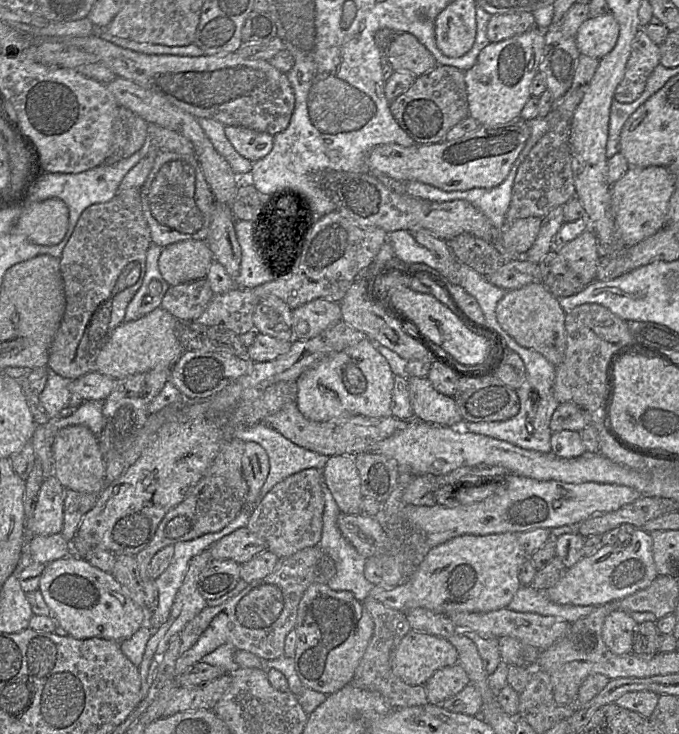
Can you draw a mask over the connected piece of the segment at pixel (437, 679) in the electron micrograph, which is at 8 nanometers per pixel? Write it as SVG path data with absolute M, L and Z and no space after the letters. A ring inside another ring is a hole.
M459 663L439 669L424 685L428 703L441 705L469 683L468 675Z

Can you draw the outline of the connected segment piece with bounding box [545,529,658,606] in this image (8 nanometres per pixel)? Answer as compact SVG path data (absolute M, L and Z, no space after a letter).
M635 529L627 544L603 545L594 554L582 557L566 569L558 582L546 589L545 593L556 604L600 606L648 587L657 576L651 534L643 529Z

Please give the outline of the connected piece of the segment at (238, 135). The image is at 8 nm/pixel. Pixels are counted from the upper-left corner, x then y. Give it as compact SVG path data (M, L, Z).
M225 126L225 134L234 149L252 163L264 158L273 147L273 136L241 126Z

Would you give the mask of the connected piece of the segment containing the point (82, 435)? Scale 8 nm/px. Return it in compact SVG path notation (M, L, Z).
M83 425L67 426L59 430L53 443L55 476L66 489L99 495L105 488L105 460L98 436Z

